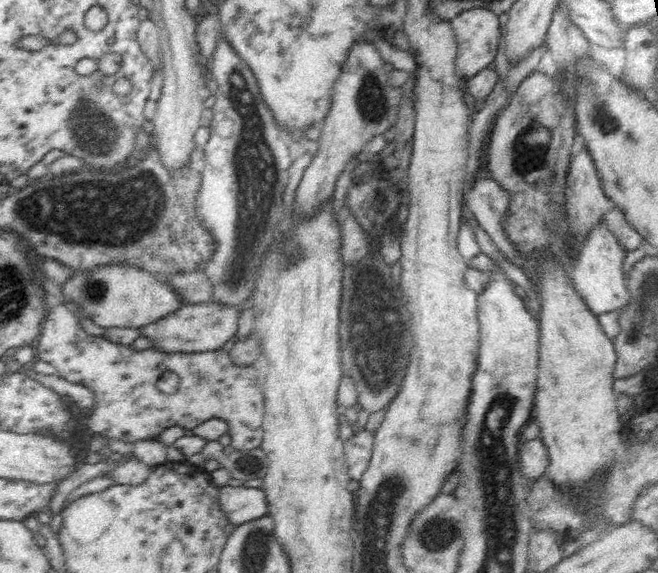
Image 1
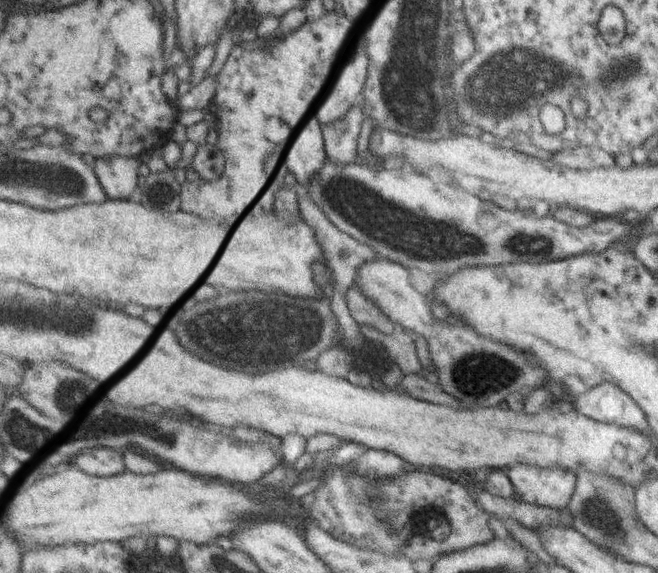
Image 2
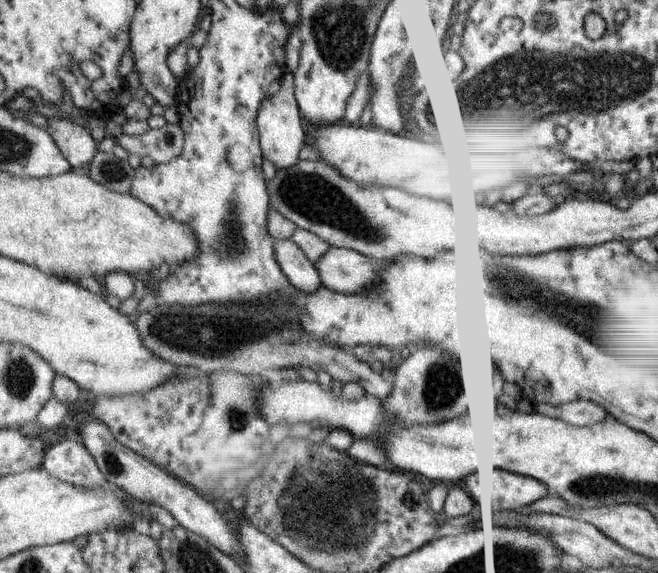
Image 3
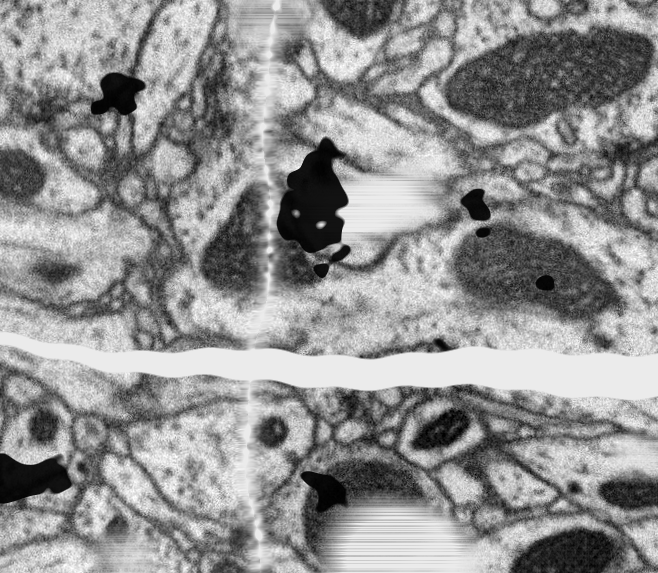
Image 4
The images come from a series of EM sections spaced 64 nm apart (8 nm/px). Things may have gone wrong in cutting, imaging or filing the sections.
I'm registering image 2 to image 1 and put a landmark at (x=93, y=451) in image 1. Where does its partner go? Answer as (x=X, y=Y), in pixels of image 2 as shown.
(x=208, y=45)

